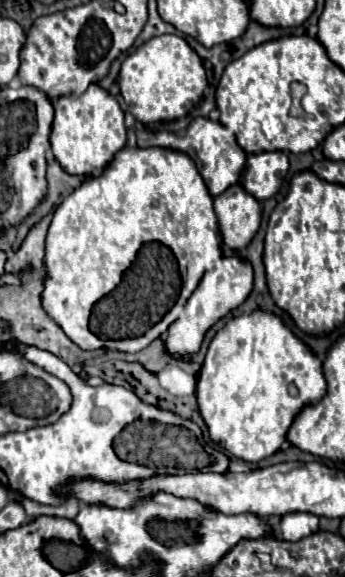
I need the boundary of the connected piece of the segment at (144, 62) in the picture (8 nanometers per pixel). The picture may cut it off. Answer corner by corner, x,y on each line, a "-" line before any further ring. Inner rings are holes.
160,35
140,45
122,61
118,85
126,111
146,125
180,119
184,105
192,109
202,99
208,83
202,59
196,51
178,35

